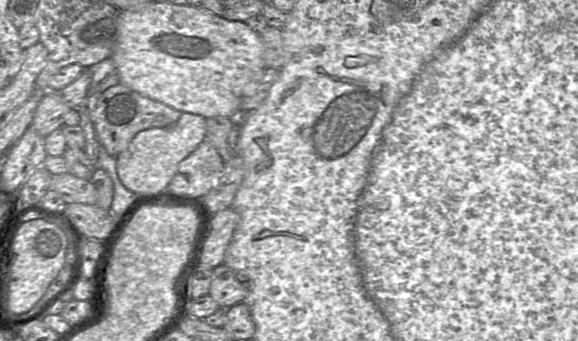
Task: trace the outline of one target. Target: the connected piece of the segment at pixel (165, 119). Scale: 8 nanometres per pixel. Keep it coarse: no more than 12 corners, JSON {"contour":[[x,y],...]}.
{"contour":[[120,82],[94,110],[103,148],[117,157],[138,132],[173,125],[179,110]]}

